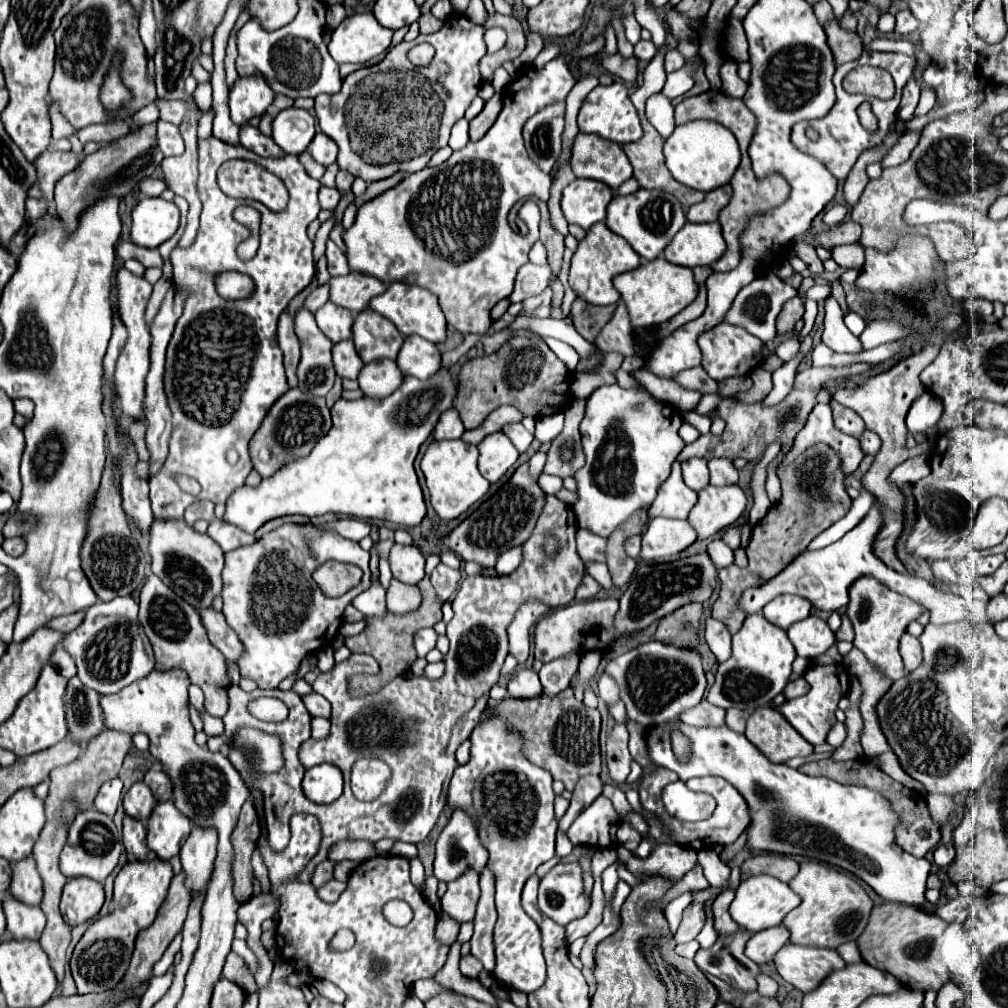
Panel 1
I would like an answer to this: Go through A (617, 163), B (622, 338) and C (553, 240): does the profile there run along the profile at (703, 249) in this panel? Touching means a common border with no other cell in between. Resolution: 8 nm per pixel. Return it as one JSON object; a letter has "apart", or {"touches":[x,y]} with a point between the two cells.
{"A":"apart","B":"apart","C":"apart"}

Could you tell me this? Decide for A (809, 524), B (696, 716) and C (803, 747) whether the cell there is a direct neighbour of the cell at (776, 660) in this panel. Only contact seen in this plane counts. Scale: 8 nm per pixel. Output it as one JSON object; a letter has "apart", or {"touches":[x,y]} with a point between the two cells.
{"A":{"touches":[741,626]},"B":{"touches":[714,704]},"C":{"touches":[760,706]}}

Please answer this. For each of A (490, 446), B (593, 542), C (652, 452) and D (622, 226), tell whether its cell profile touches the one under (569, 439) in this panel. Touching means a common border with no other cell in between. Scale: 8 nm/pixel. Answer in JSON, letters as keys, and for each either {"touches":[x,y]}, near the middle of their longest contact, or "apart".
{"A":"apart","B":"apart","C":{"touches":[581,438]},"D":"apart"}

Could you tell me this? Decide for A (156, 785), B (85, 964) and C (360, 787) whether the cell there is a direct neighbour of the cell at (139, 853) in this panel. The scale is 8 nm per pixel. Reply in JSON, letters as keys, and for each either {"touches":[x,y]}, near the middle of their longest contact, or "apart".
{"A":"apart","B":{"touches":[143,860]},"C":"apart"}

